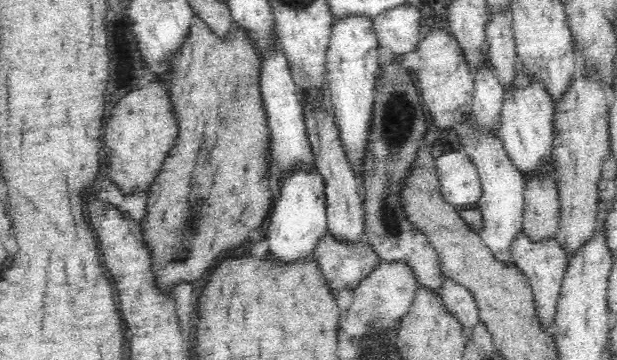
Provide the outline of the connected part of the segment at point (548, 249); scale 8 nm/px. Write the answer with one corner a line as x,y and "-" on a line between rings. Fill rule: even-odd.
523,226
514,235
511,246
512,261
514,261
516,267
520,267
526,273
526,278
530,279
538,315
541,322
549,329
554,329
557,302
558,297
560,297
561,282
567,267
568,257
569,255
555,235
534,239

